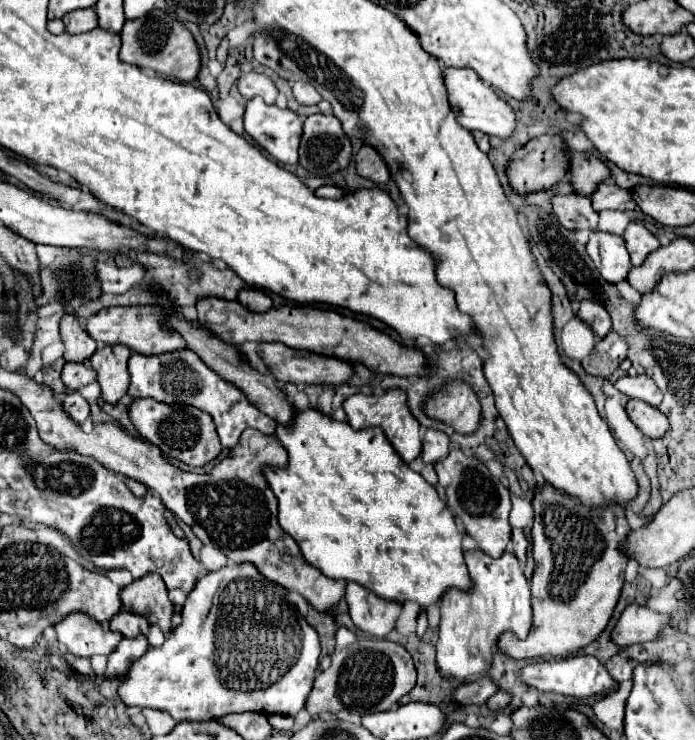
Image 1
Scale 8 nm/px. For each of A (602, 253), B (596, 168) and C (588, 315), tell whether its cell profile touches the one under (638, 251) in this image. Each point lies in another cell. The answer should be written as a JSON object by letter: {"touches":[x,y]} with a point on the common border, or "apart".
{"A":{"touches":[626,251]},"B":"apart","C":"apart"}

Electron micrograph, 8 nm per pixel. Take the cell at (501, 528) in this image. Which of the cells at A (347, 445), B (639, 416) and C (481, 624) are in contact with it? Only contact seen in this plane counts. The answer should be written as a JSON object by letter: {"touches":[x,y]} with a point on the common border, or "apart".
{"A":{"touches":[449,509]},"B":"apart","C":{"touches":[491,555]}}

